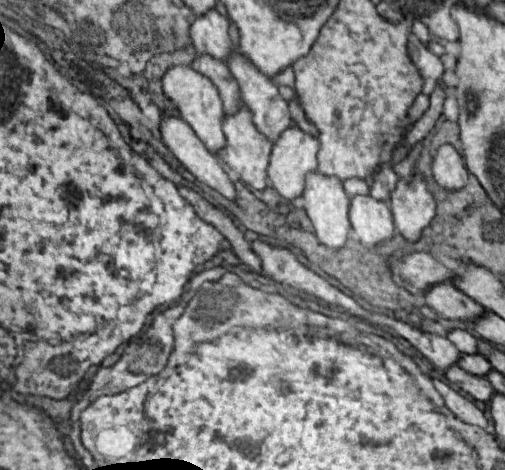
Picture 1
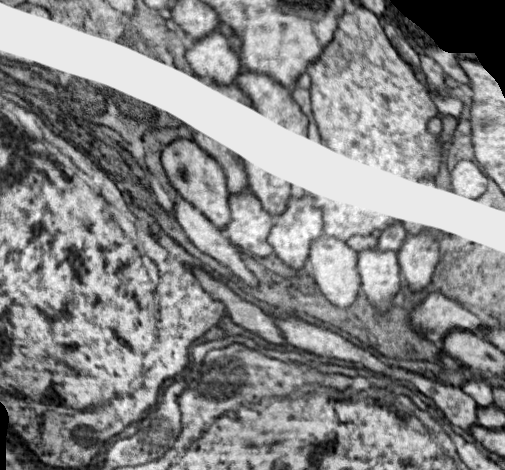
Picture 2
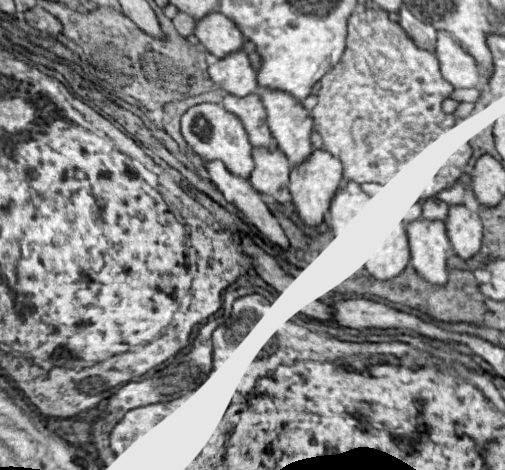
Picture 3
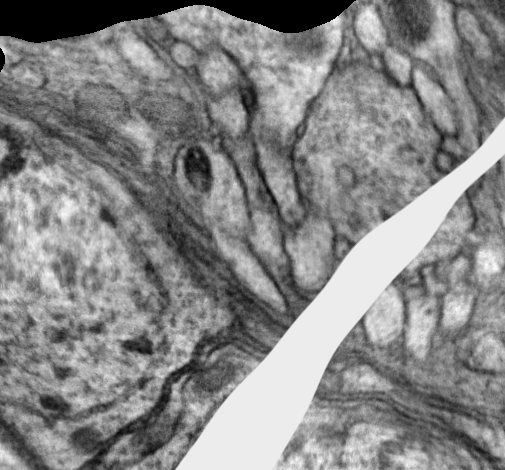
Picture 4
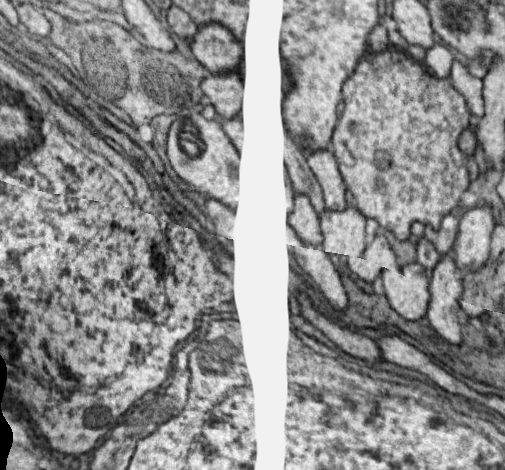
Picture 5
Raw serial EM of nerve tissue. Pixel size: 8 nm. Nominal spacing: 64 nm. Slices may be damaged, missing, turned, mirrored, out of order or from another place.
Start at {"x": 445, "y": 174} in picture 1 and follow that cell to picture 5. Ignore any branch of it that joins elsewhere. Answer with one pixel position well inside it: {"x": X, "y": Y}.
{"x": 472, "y": 245}

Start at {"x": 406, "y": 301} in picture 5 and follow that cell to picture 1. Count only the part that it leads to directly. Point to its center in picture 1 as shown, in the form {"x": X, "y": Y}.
{"x": 325, "y": 202}

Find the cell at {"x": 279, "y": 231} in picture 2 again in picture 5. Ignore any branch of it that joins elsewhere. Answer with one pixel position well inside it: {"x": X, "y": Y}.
{"x": 344, "y": 234}

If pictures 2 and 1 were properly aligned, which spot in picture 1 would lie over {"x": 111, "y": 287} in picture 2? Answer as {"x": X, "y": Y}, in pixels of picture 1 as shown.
{"x": 108, "y": 219}

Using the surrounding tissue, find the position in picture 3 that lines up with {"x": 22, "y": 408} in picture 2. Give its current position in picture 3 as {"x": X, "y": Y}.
{"x": 31, "y": 364}

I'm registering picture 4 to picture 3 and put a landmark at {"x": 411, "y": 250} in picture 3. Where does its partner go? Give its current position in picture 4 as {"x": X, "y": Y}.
{"x": 404, "y": 315}

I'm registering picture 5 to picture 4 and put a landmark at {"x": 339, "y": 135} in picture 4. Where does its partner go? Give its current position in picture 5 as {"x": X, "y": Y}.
{"x": 377, "y": 118}

